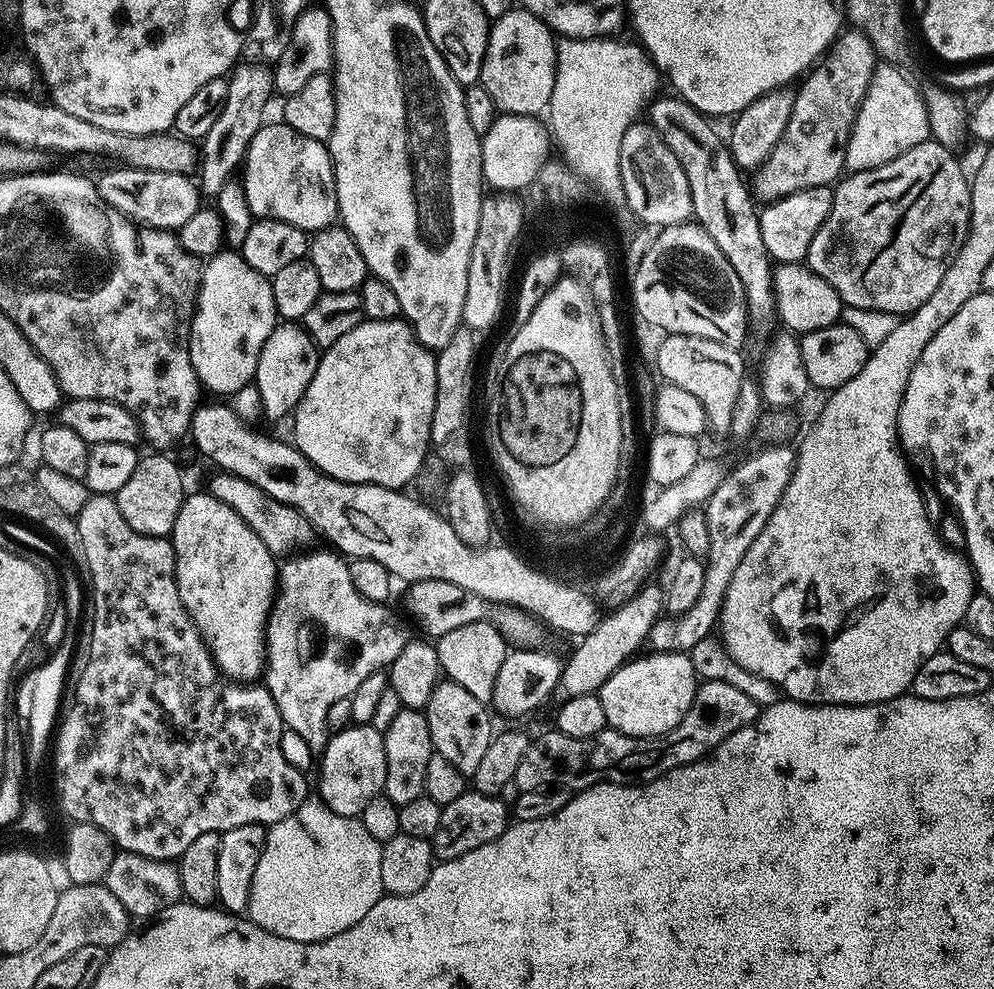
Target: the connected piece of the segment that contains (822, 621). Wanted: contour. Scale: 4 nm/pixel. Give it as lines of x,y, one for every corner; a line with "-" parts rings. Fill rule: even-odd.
916,308
914,311
907,313
901,319
898,326
894,326
893,332
886,338
886,342
875,345
871,349
866,366
862,366
862,370
858,370
858,374
854,374
854,378
850,378
850,382
846,382
841,388
835,389
831,393
832,396
824,404
824,409
820,412
820,417
816,420
816,425
808,432
808,437
801,442
800,448
796,452
796,463
792,466
792,477
790,482
784,487
784,493
782,494
780,501
776,508
770,514
770,518
766,522
766,526
758,534
758,538
754,538
754,542
750,546
750,550
746,550
746,554
742,558
742,562
738,566
738,570
734,570
734,578
730,582
728,587
728,593
724,596
724,607
720,610
720,616
718,619
718,628
724,631
722,635
722,643
727,648
728,653
734,658
734,662
738,662
738,666
745,668
750,674
755,676
761,676
763,680
768,681
769,684
780,688
785,697
790,700
798,700
801,704
815,704
817,706
821,704
877,704
883,700
893,700
895,696
905,695
911,689
914,678
918,674
918,670
923,666
924,661
934,653
941,651
945,647
948,635
955,630
955,628
961,627
964,623
964,615
966,614
966,606
970,606
970,598
977,591
978,585
976,577
974,575
974,569
967,557
967,555
955,552
952,548
944,548
944,544
940,541
940,536
936,533
936,528
932,525
932,520
928,517
928,508
924,505
924,500
920,497
920,492
916,489
916,484
912,481
912,476
908,473
908,464
904,461
905,453
901,451
902,445
898,439
898,433
896,430
896,415
900,413
900,403
904,397
904,391
906,390
906,382
910,378
910,374
914,370
914,366
918,362
918,358
922,354
922,350
926,350
926,346
930,342
930,338
934,338
934,334
938,334
938,330
922,312

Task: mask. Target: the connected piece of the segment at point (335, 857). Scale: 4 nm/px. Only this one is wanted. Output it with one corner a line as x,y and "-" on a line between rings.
312,798
267,829
258,870
254,870
254,882
250,886
246,916
282,938
313,944
334,938
334,934
342,934
342,930
350,930
350,926
362,922
383,895
381,844
370,838
359,818
334,814
319,799

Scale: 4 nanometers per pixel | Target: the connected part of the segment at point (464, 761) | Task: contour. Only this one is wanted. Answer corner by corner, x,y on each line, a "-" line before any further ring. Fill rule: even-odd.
447,678
436,683
428,698
426,715
435,755
446,758
446,762
453,766
458,766
458,770
462,770
466,778
471,778
474,770
478,770
481,759
486,755
486,746
490,746
494,735
493,717
490,712
488,717
487,711
489,709
485,701
474,698
470,690
462,690
462,686

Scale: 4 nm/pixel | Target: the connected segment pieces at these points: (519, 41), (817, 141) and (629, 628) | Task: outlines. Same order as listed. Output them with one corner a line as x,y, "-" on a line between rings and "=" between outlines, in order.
519,6
491,21
479,83
501,113
539,117
547,109
556,77
556,45
552,29
=
859,30
841,31
832,41
832,47
828,49
823,59
804,76
809,75
805,78
800,92
795,93
793,112
784,133
763,164
755,169
756,177
752,182
750,180
750,192
761,205
772,204
784,196
802,191
803,188
822,188
841,179
845,171
844,151
848,145
848,135
852,133
856,110
862,102
864,91
868,88
868,82
877,63
878,57
872,44
=
641,587
640,591
629,598
623,605
605,615
590,635
583,637
576,650
561,667
560,680
557,684
557,697
566,701
570,697
593,695
617,672
625,662
633,657
642,644
647,641
648,634
661,614
665,611
665,589

